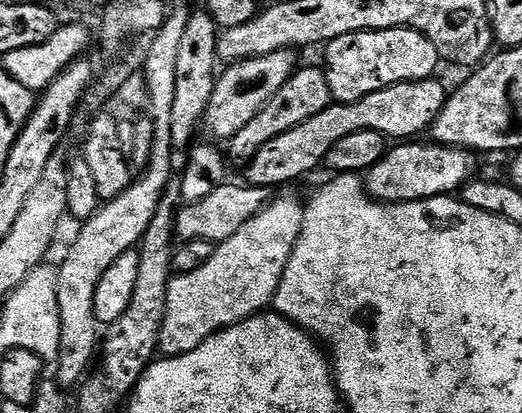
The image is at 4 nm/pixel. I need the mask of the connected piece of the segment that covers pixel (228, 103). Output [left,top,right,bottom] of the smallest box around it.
[202,49,298,141]

